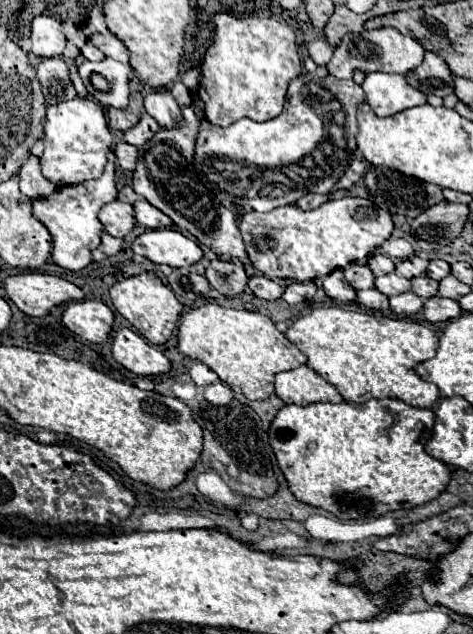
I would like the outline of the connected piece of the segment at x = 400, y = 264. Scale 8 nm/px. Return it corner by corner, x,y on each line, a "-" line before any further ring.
413,255
413,257
409,257
409,259
397,261
395,273
401,275
401,277
407,277
407,279
413,279
413,277
419,277
421,273
425,273
425,271
427,271
427,265
429,265
427,259
421,259
421,257

